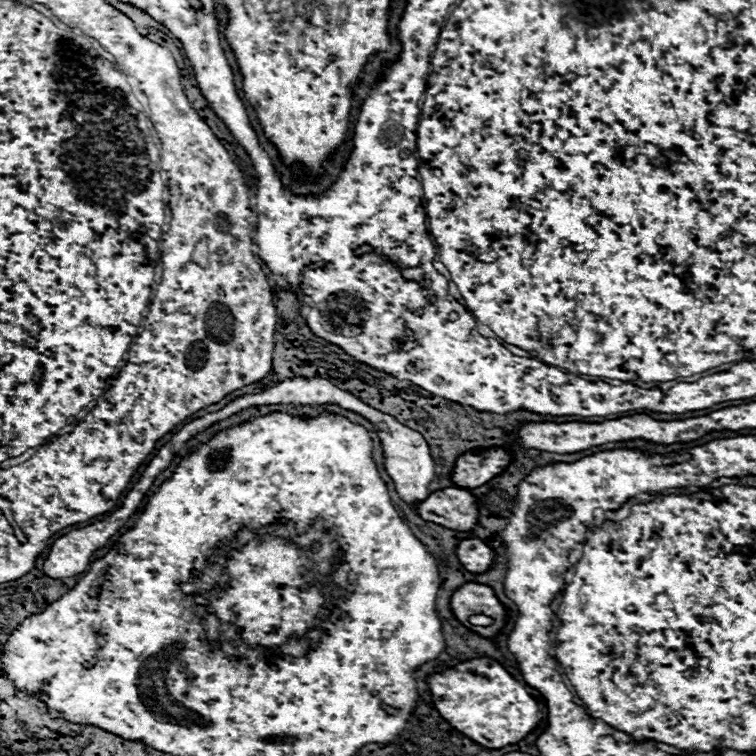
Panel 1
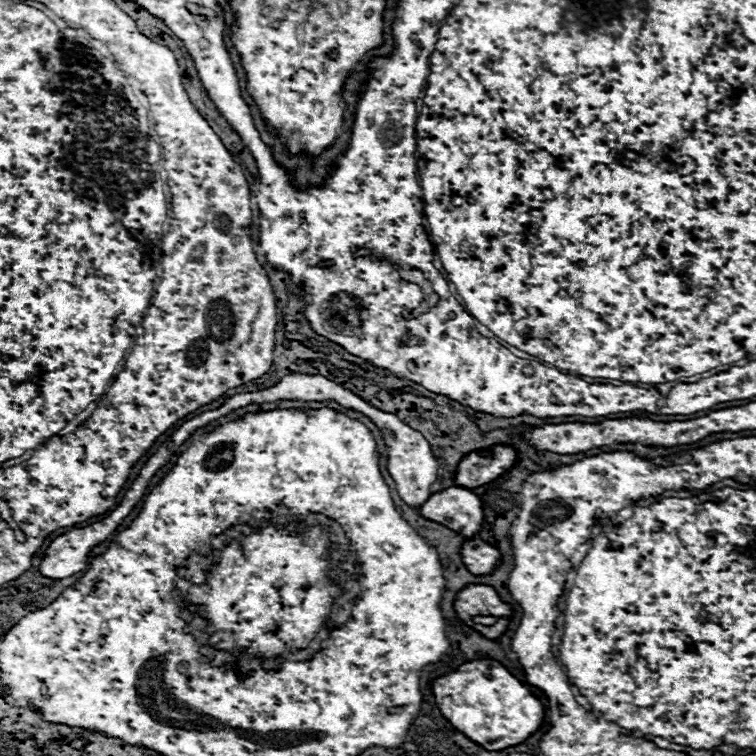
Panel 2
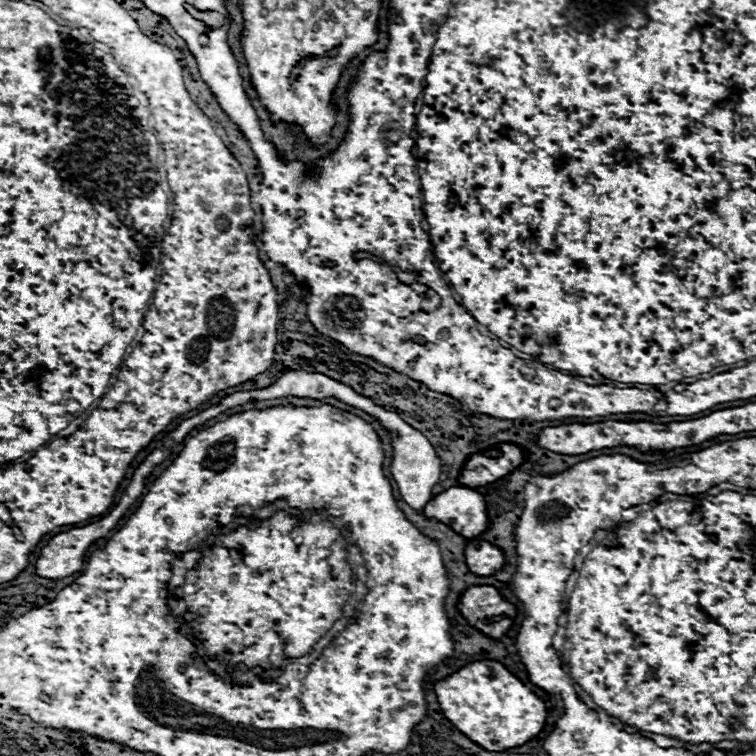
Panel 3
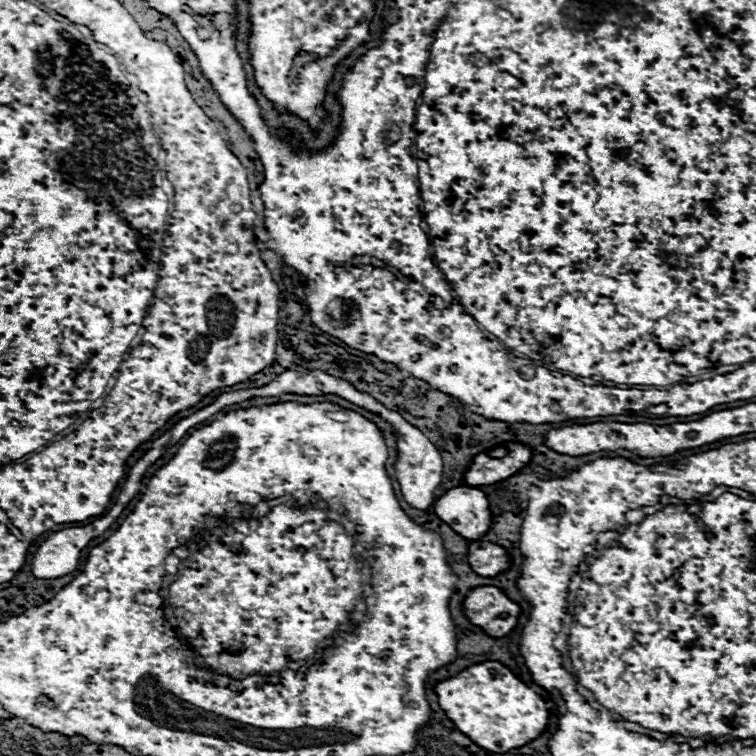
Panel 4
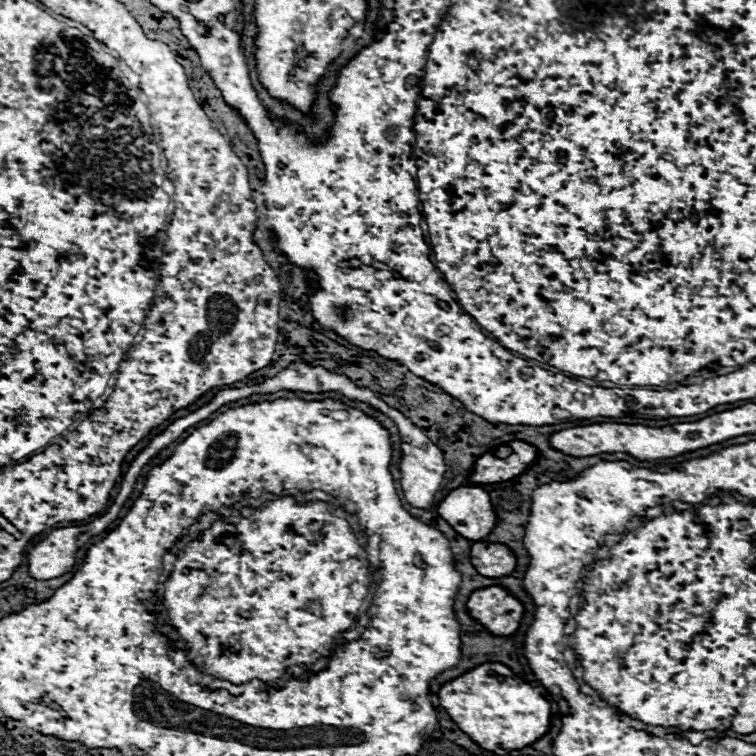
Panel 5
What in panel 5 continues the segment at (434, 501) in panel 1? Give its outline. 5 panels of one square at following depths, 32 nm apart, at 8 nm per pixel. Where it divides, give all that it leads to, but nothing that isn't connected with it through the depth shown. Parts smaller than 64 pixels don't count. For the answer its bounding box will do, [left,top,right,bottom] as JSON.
[438,486,498,540]

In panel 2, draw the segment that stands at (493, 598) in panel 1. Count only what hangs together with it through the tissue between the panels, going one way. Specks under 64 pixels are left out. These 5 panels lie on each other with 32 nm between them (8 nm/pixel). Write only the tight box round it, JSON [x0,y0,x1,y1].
[454,584,514,640]

